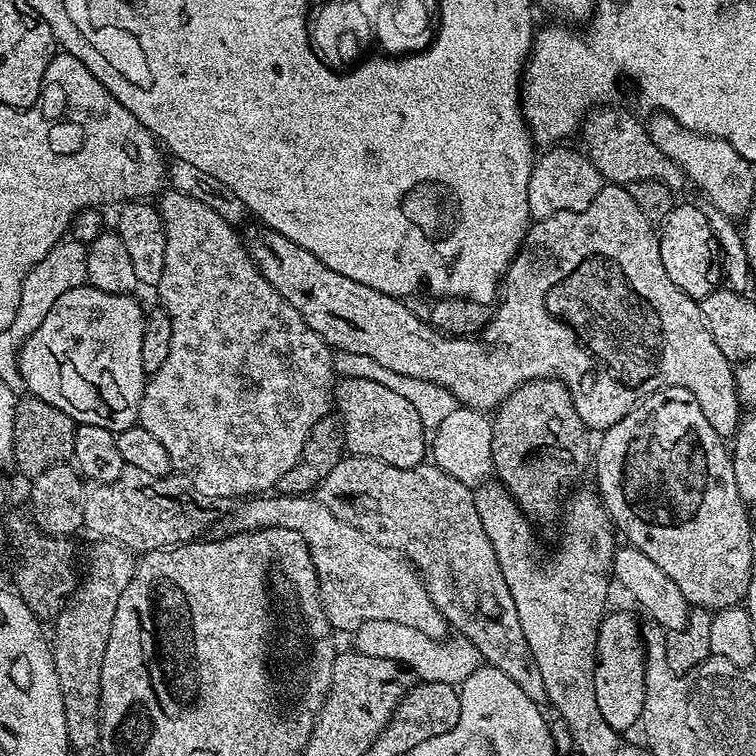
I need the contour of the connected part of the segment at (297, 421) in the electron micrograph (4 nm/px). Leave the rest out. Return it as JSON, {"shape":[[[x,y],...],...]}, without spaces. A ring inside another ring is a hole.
{"shape":[[[164,190],[159,193],[158,211],[164,223],[164,233],[166,234],[166,258],[162,266],[162,278],[158,285],[160,291],[159,303],[170,318],[170,330],[174,330],[174,335],[170,337],[170,354],[166,354],[166,362],[158,366],[158,370],[147,377],[140,403],[139,427],[150,430],[158,442],[162,442],[166,454],[170,454],[170,462],[173,469],[179,475],[187,478],[198,490],[201,496],[216,500],[228,500],[231,496],[239,498],[252,498],[257,494],[267,493],[275,489],[280,483],[282,474],[298,462],[302,454],[302,446],[306,446],[306,438],[310,438],[310,430],[314,430],[314,422],[318,422],[324,416],[329,415],[330,405],[334,400],[334,352],[325,340],[262,278],[258,266],[252,261],[252,256],[248,253],[245,243],[233,225],[227,224],[222,218],[222,214],[214,214],[210,206],[205,206],[203,202],[198,202],[198,198],[190,198],[186,194],[175,190]]]}

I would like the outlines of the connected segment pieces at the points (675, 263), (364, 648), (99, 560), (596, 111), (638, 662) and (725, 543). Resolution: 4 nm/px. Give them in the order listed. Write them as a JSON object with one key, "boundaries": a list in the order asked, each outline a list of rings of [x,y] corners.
{"boundaries":[[[[677,203],[672,213],[659,225],[658,235],[662,266],[666,266],[666,274],[670,274],[670,282],[674,282],[678,290],[699,302],[721,287],[721,254],[705,215],[695,203]]],[[[385,620],[364,621],[355,629],[355,649],[371,657],[380,657],[385,662],[402,662],[418,676],[423,683],[442,682],[458,686],[474,672],[483,667],[484,659],[481,651],[465,636],[457,635],[456,644],[444,646],[444,642],[428,634],[423,634],[417,627],[405,626],[402,623]]],[[[100,540],[88,552],[88,573],[83,573],[75,592],[56,613],[56,637],[50,647],[56,663],[58,686],[62,690],[62,710],[66,714],[66,734],[69,745],[95,749],[100,743],[100,679],[106,642],[110,642],[110,626],[122,590],[134,578],[137,557],[120,544]]],[[[596,106],[584,118],[582,137],[583,151],[590,163],[598,170],[598,174],[609,184],[627,186],[639,180],[661,180],[667,188],[679,190],[686,184],[686,177],[677,166],[650,138],[647,127],[639,124],[628,112],[616,106]]],[[[609,611],[600,621],[600,633],[596,643],[596,701],[602,718],[610,722],[616,732],[624,734],[641,723],[640,715],[644,709],[644,666],[646,649],[642,643],[642,628],[628,612]]],[[[682,386],[658,390],[644,397],[599,439],[600,445],[594,448],[595,487],[617,533],[655,562],[682,590],[689,605],[709,610],[737,607],[750,586],[752,524],[748,521],[749,509],[738,494],[738,482],[734,482],[729,449],[714,426],[706,422],[698,398]]]]}

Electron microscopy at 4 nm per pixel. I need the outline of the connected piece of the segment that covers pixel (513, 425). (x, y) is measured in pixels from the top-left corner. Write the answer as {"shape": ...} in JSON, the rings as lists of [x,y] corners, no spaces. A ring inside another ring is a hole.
{"shape":[[[536,379],[512,391],[495,411],[491,430],[491,458],[495,477],[512,495],[525,515],[535,523],[550,522],[559,517],[563,494],[567,493],[592,462],[590,430],[582,422],[569,390],[560,380]]]}

